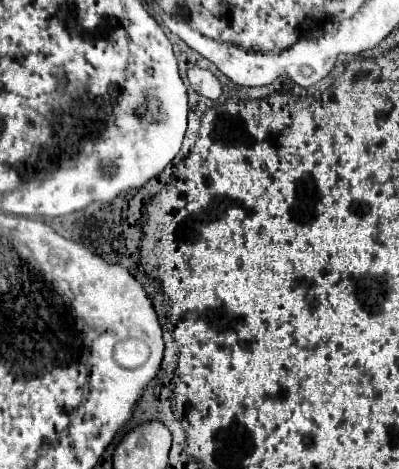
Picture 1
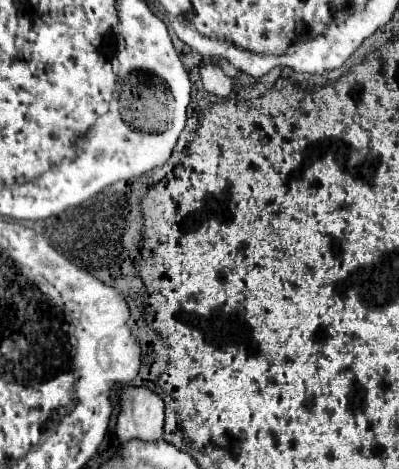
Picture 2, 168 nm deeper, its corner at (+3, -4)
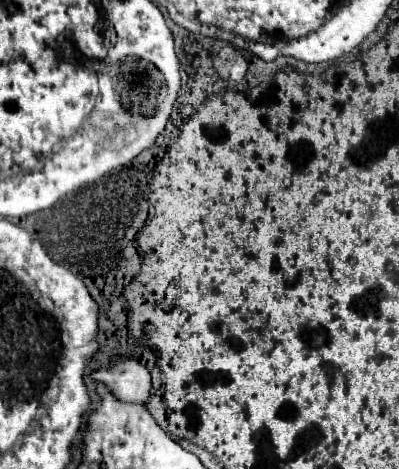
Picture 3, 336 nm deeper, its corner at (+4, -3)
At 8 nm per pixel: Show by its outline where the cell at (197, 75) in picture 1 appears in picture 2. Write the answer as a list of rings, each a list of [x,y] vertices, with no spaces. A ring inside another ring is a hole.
[[[211,63],[201,67],[201,81],[203,81],[203,87],[217,97],[227,97],[233,85],[231,79],[217,65],[211,65]]]

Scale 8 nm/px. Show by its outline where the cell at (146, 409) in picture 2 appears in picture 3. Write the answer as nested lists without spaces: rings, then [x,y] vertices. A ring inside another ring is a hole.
[[[118,358],[90,374],[94,380],[104,382],[112,394],[124,402],[146,404],[150,396],[150,372],[134,358]]]

